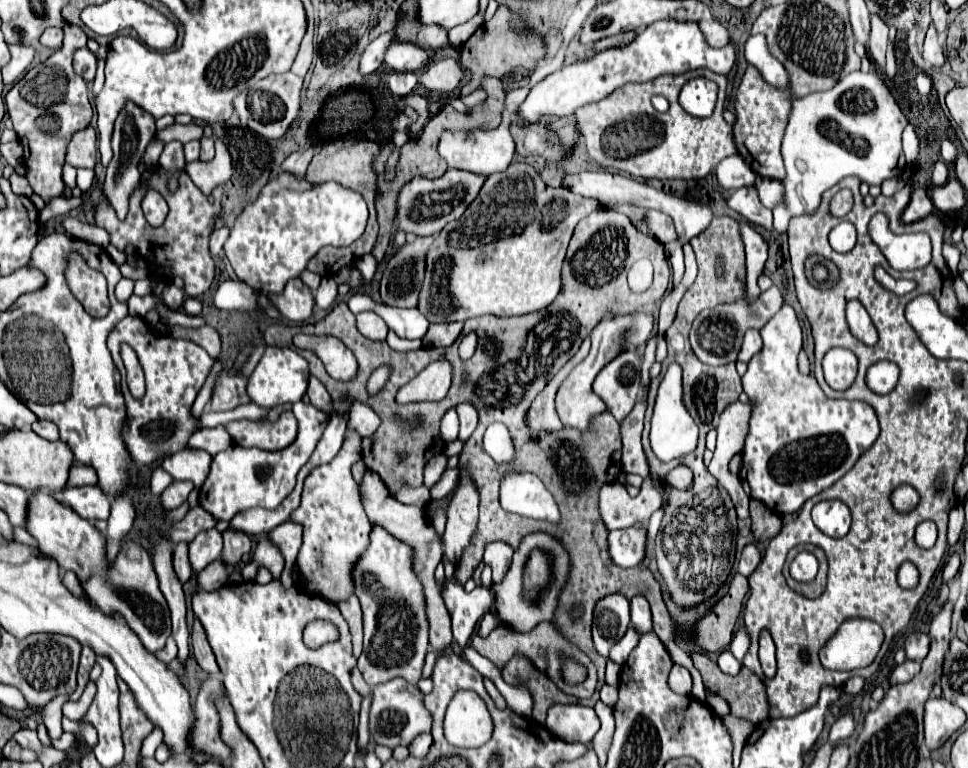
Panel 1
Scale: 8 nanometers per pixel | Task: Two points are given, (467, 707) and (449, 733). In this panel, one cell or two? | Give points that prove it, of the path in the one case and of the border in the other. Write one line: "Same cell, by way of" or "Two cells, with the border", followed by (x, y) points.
Same cell, by way of (466, 718)

